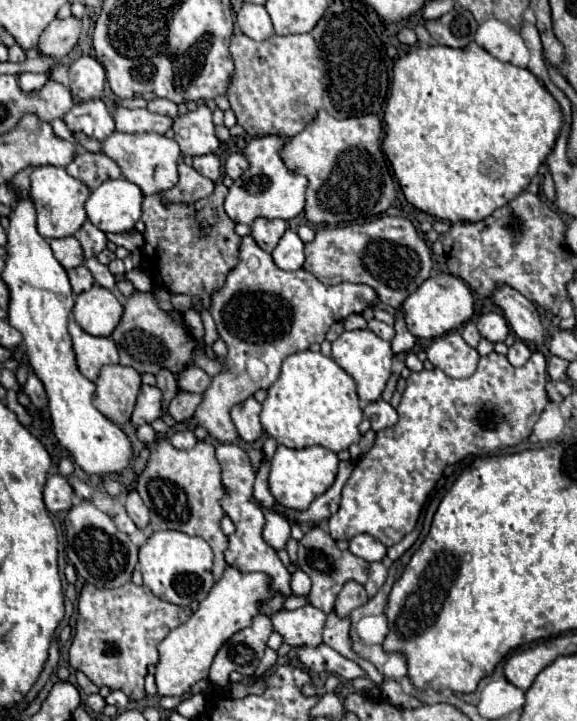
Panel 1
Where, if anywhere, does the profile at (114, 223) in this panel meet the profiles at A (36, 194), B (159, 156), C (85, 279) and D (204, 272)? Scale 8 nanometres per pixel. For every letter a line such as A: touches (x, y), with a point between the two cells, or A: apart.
A: touches (84, 205)
B: touches (135, 184)
C: apart
D: touches (141, 208)

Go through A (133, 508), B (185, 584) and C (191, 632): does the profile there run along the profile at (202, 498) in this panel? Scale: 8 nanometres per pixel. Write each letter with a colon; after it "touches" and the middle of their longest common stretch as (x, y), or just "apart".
A: touches (141, 498)
B: touches (200, 537)
C: touches (222, 573)

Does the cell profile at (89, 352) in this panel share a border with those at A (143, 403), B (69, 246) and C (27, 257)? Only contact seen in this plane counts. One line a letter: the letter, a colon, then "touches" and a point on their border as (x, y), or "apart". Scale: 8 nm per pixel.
A: apart
B: apart
C: touches (74, 353)

